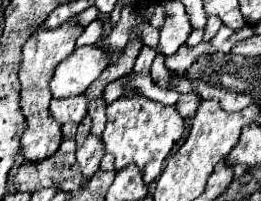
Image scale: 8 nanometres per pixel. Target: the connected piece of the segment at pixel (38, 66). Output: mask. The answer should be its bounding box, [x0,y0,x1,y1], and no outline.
[19,18,83,162]

